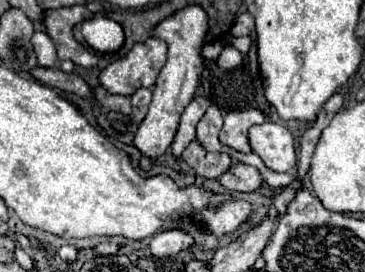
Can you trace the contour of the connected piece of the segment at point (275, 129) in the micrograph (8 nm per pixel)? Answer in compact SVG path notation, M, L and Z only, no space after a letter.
M264 122L260 126L252 126L248 138L252 150L270 170L292 172L296 168L294 138L286 126L276 122Z

